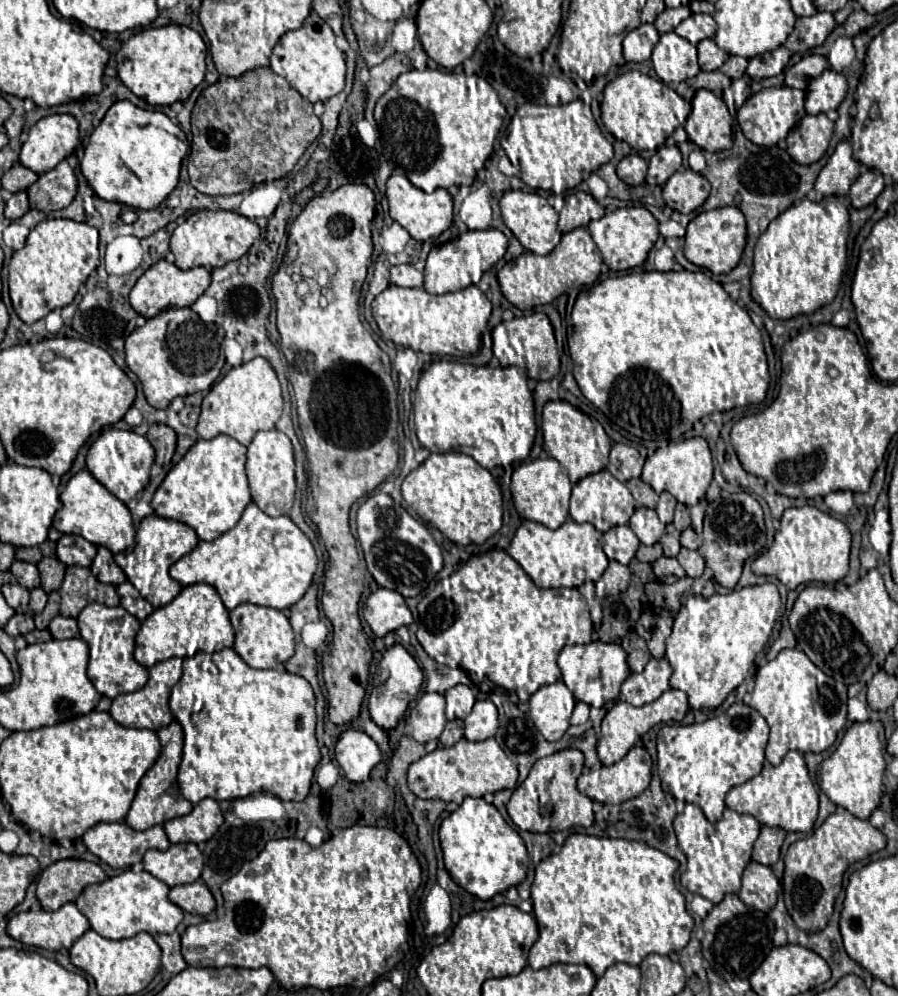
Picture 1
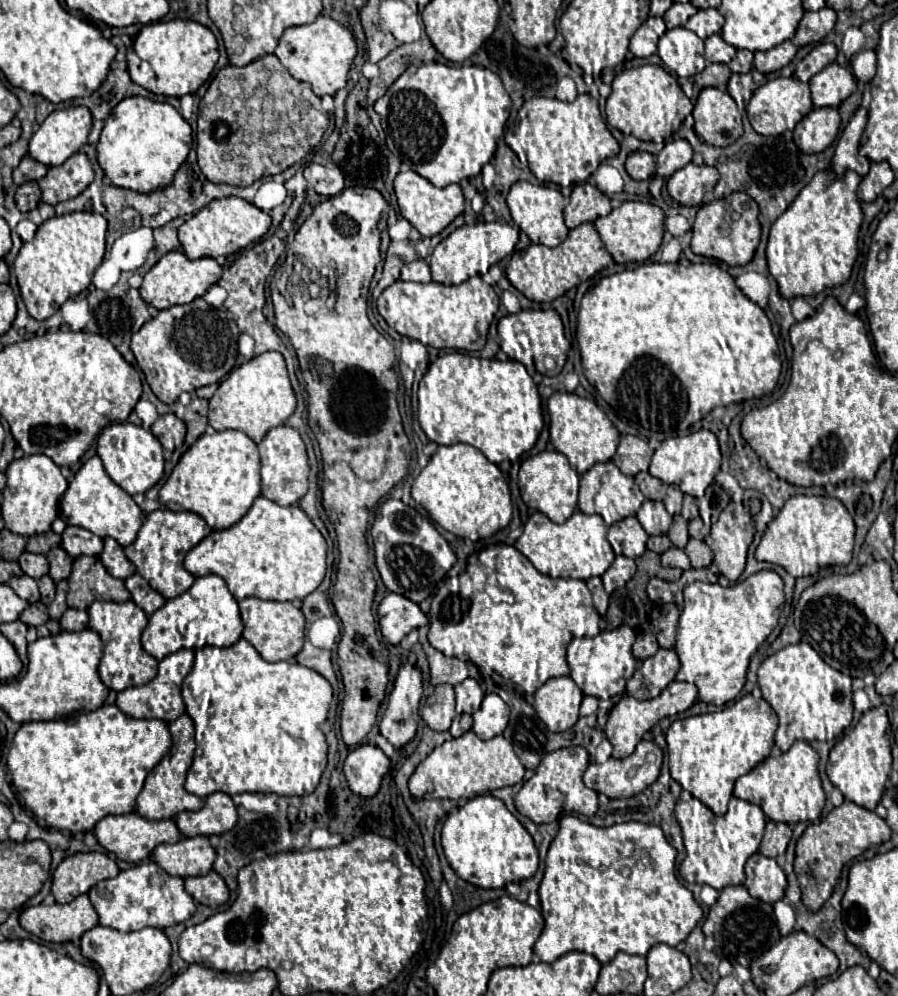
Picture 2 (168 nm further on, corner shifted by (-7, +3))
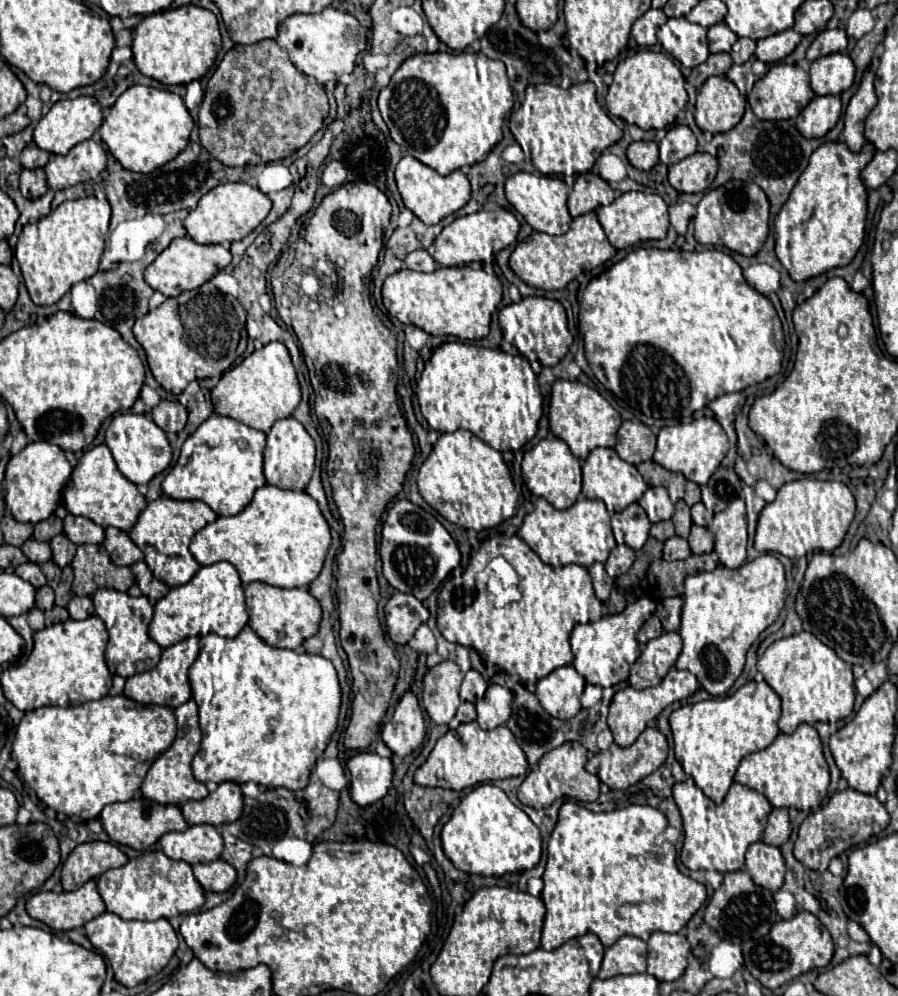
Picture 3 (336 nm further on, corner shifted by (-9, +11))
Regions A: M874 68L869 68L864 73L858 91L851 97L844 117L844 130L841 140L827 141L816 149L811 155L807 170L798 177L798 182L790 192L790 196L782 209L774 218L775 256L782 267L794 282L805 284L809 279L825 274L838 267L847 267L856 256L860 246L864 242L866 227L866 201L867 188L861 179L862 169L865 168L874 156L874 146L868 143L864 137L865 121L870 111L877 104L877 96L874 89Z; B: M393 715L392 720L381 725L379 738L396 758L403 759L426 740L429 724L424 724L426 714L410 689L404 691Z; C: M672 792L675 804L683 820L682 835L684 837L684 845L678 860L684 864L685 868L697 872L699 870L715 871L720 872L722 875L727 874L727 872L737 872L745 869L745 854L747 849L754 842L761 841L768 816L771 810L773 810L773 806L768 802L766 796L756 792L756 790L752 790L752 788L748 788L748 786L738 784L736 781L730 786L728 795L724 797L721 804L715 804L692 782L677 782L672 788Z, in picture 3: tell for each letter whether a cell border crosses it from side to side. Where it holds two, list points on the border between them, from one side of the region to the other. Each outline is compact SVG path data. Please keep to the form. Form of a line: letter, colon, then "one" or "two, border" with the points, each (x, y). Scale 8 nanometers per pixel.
A: two, border (840, 140), (854, 152), (860, 151), (866, 140)
B: one
C: one

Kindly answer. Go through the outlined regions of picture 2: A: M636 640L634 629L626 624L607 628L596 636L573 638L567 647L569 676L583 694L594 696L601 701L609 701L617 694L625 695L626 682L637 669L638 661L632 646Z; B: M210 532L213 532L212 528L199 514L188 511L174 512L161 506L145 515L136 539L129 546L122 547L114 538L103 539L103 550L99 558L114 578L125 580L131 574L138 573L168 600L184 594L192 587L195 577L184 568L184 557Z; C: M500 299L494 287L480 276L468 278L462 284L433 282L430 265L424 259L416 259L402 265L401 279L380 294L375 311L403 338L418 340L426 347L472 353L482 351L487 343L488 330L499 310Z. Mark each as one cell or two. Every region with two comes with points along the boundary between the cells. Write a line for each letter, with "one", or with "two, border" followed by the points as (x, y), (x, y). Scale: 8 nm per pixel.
A: one
B: two, border (124, 547), (123, 551), (136, 572)
C: two, border (401, 279), (417, 281), (432, 282)

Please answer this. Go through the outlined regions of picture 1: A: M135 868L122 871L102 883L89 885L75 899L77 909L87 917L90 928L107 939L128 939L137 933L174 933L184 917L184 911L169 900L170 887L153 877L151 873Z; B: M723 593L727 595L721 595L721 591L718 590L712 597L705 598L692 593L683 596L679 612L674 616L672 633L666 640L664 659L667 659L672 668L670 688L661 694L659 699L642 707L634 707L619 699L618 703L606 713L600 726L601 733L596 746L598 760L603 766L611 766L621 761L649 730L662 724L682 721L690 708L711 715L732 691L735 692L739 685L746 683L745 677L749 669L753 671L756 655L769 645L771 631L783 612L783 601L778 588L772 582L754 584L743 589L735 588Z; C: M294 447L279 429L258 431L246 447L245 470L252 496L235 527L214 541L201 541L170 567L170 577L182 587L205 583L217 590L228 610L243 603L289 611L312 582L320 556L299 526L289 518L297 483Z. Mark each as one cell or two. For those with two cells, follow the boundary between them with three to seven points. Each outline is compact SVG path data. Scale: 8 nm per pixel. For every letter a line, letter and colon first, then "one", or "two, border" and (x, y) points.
A: one
B: two, border (670, 688), (682, 690), (690, 707)
C: two, border (252, 503), (254, 502), (271, 516), (278, 516), (280, 514), (288, 516)

